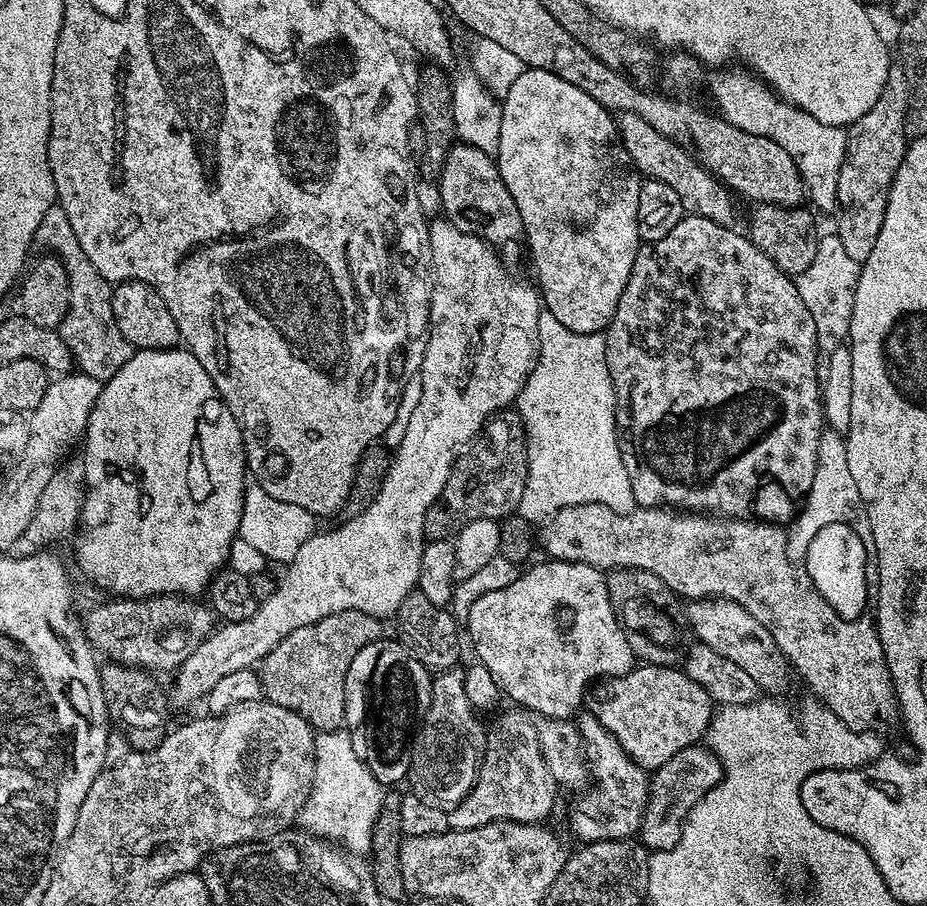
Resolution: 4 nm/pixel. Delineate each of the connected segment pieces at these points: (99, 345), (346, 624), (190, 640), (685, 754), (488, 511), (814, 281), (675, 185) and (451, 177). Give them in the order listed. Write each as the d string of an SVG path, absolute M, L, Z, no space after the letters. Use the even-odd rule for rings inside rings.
M58 206L46 210L42 222L38 222L35 243L41 244L44 250L61 260L68 275L68 309L58 331L72 354L75 367L83 375L93 376L101 382L107 380L132 357L134 351L132 344L122 338L112 321L113 285L86 258L82 246L74 238L70 218L66 218L66 210Z
M346 610L330 614L310 626L302 626L302 630L294 630L294 634L286 634L258 665L263 699L294 710L313 729L337 731L346 720L346 670L350 670L350 662L362 646L381 639L380 624L375 616Z
M175 594L166 596L146 596L143 600L130 600L127 598L108 598L105 604L100 604L96 609L87 613L87 618L92 623L92 628L98 634L100 647L110 653L113 665L125 668L138 668L149 673L168 672L179 668L194 650L214 630L214 613L211 608L192 598L185 598Z
M692 744L686 750L678 750L670 762L655 769L647 781L648 802L644 806L644 817L638 825L639 843L648 849L649 853L669 852L682 838L684 821L690 810L705 796L724 776L724 768L720 760L707 746Z
M508 414L493 416L480 435L456 457L442 494L432 503L424 519L424 534L428 540L447 540L470 522L499 521L519 509L528 477L528 437L515 415L504 415Z
M829 232L817 241L814 261L798 277L795 277L796 289L802 302L814 318L816 328L817 369L823 371L830 362L830 354L843 347L847 341L850 318L853 317L853 294L856 279L859 276L859 264L843 248L842 240L834 232Z
M621 112L618 116L618 140L624 155L641 177L666 182L682 198L682 206L689 216L710 218L719 224L731 225L736 216L736 208L732 205L734 196L712 173L708 172L693 158L687 150L679 148L673 140L658 134L650 122L638 118L638 114Z
M453 144L444 155L438 183L440 204L444 207L443 219L458 230L487 240L493 246L501 246L507 240L519 241L523 237L524 227L518 214L518 206L514 198L510 198L506 182L502 182L502 174L496 169L495 159L482 150L474 150L474 146L469 144Z

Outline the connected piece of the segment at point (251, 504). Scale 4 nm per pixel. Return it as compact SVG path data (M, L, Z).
M255 482L245 483L242 516L240 518L239 539L245 540L254 551L268 560L287 562L298 554L301 546L314 535L318 528L317 517L302 510L302 506L294 506L290 502L278 502L278 498L270 498L262 485Z

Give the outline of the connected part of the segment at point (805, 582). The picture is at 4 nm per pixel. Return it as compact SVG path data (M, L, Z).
M579 504L578 506L566 506L562 510L558 510L552 516L548 517L546 523L541 528L538 532L538 544L540 548L542 546L549 552L547 555L551 559L569 560L575 564L585 564L591 568L599 568L601 570L641 568L658 578L662 578L662 582L666 582L666 586L670 586L670 590L685 601L691 602L694 600L711 600L715 598L736 602L738 606L742 606L742 610L754 614L754 618L758 618L758 622L762 622L764 629L774 638L774 642L778 646L780 653L788 659L788 663L794 669L795 675L800 675L808 683L808 688L812 691L811 695L819 700L824 707L829 708L838 718L842 718L842 722L846 722L846 726L850 726L855 732L867 732L875 729L877 727L875 724L880 719L888 720L891 716L894 716L896 688L892 685L890 670L886 662L886 654L882 650L882 642L880 641L880 635L878 634L875 623L864 614L856 620L847 620L835 612L834 606L830 606L829 602L826 602L826 598L815 588L814 582L811 581L807 574L806 568L790 558L790 554L788 553L788 534L781 525L775 522L761 522L755 518L693 514L691 512L673 510L665 507L642 508L637 506L633 512L618 514L614 510L610 510L610 506Z

